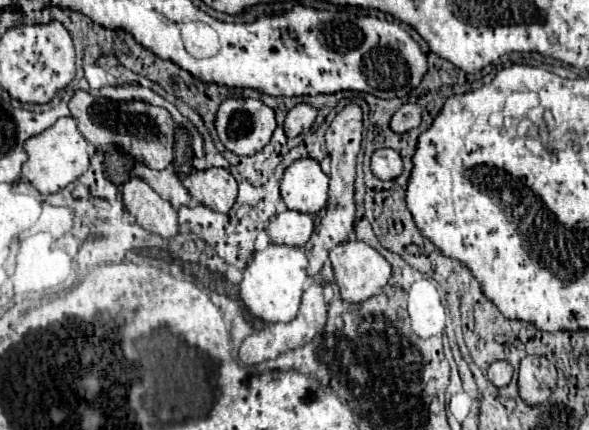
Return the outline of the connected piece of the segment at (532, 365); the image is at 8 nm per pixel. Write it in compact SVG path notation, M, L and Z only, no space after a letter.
M528 355L520 361L518 391L526 405L542 405L550 399L552 389L556 387L556 367L538 355Z

